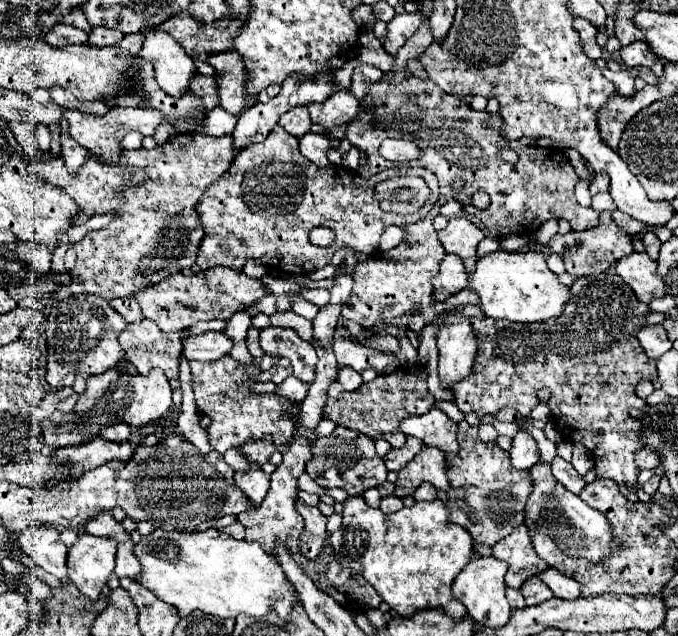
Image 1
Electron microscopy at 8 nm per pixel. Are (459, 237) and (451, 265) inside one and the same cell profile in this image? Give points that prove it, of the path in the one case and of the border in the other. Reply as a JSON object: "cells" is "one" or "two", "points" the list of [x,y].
{"cells":"two","points":[[447,253],[457,254],[462,259],[462,262],[464,263],[467,273]]}

